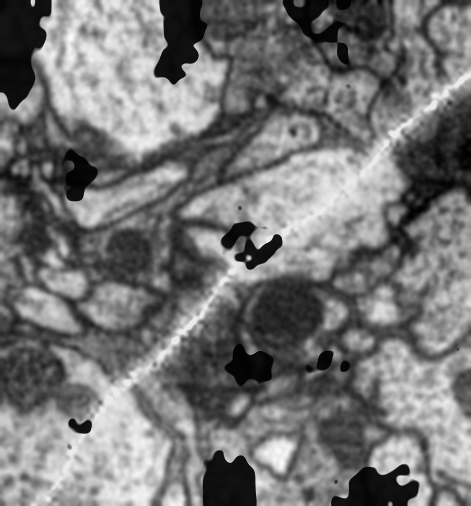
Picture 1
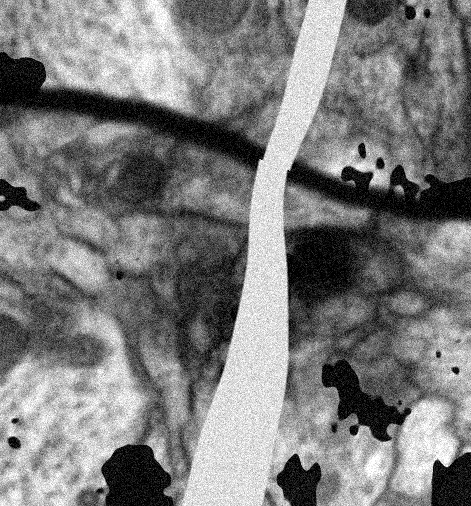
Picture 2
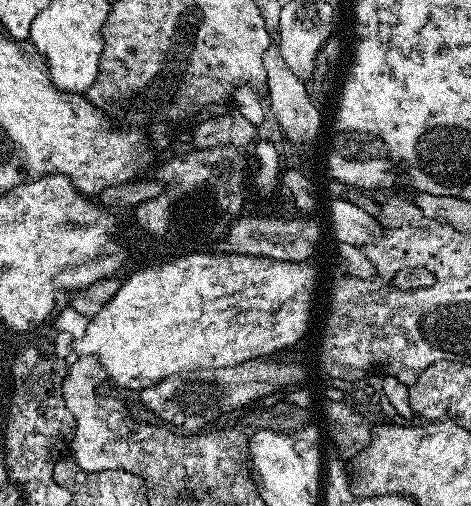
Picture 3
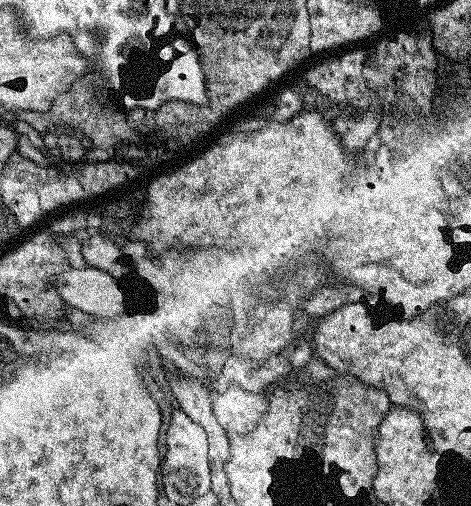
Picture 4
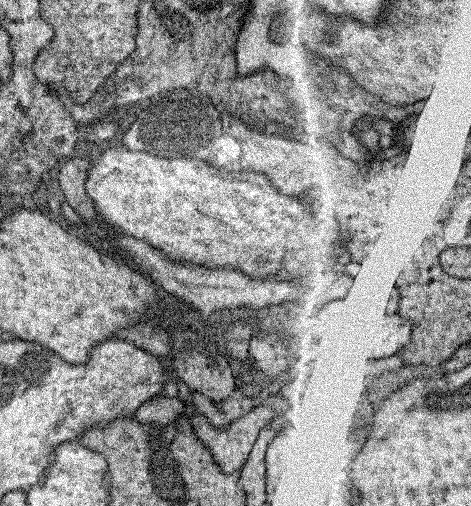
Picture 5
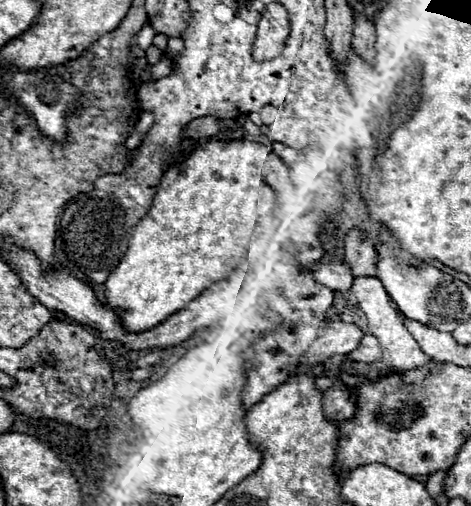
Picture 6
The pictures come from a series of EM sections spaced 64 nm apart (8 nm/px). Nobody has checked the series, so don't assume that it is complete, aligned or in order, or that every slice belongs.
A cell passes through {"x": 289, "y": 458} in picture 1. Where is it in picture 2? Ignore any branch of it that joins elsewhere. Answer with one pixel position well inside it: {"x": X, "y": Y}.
{"x": 323, "y": 418}

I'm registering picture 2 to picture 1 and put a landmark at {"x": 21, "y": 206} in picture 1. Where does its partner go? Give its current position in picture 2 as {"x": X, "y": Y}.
{"x": 3, "y": 147}

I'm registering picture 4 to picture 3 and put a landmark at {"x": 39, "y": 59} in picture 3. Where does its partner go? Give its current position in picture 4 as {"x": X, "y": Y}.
{"x": 437, "y": 436}

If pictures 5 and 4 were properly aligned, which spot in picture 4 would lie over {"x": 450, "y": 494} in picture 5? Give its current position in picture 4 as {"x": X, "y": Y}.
{"x": 63, "y": 445}

